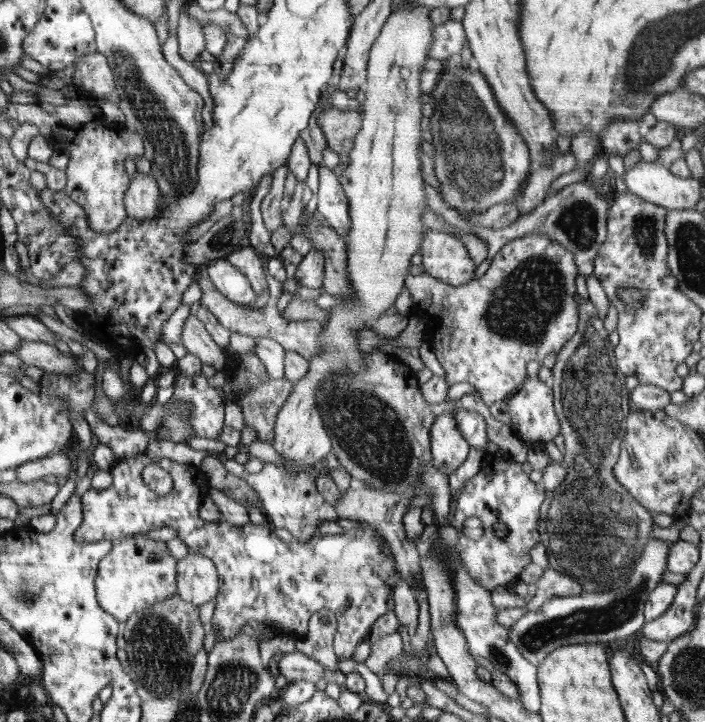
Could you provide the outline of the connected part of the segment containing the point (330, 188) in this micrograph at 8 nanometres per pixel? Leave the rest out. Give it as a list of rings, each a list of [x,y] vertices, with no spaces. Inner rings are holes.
[[[319,168],[319,186],[316,194],[316,212],[325,218],[328,223],[343,239],[347,239],[349,231],[349,202],[345,195],[337,174],[325,168]]]

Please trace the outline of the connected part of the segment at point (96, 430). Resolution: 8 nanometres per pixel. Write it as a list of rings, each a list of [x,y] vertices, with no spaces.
[[[92,408],[84,413],[84,420],[91,426],[90,430],[94,436],[98,437],[99,442],[108,446],[120,460],[145,453],[148,442],[152,439],[158,439],[156,431],[147,434],[140,428],[143,427],[142,425],[133,430],[124,430],[118,425],[108,425],[100,420],[100,416],[97,417]]]

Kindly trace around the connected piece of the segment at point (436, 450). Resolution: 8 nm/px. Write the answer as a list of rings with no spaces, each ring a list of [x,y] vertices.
[[[448,413],[440,414],[437,421],[432,425],[432,433],[430,434],[430,443],[433,448],[430,450],[432,453],[432,464],[436,470],[442,471],[442,474],[452,474],[470,454],[469,442],[464,438],[461,432],[456,428],[456,420]]]

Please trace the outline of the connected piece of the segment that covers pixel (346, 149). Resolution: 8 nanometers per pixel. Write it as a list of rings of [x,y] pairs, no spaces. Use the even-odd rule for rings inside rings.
[[[334,106],[319,114],[319,123],[327,138],[330,150],[349,154],[357,134],[361,132],[364,114],[352,110],[340,110]]]

